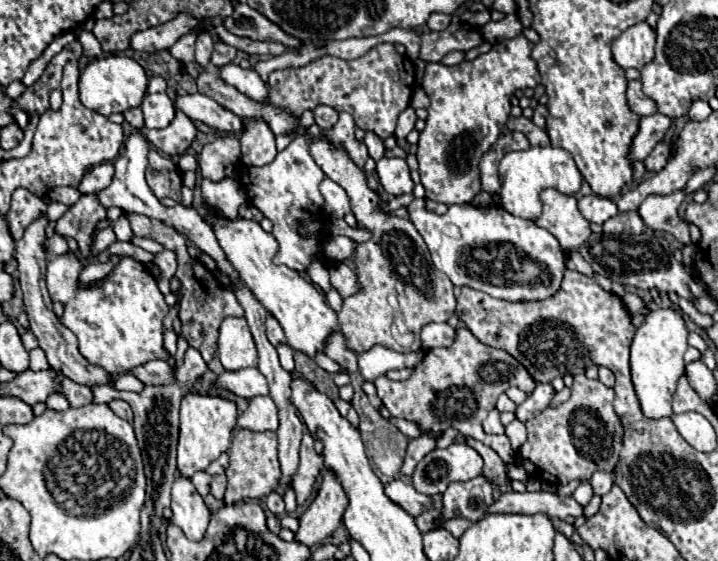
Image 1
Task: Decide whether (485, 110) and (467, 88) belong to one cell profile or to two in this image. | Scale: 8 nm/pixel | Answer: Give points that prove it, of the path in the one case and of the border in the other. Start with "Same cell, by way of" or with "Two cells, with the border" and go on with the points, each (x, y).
Same cell, by way of (483, 111)

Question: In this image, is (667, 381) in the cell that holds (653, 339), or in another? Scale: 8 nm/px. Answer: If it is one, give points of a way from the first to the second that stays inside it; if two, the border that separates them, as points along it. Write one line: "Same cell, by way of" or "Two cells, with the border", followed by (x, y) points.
Same cell, by way of (658, 376)

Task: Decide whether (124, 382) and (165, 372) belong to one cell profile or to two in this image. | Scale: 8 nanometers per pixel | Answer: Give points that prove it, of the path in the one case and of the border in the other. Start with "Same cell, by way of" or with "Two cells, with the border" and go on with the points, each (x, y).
Two cells, with the border (130, 373), (137, 376), (137, 378), (139, 378), (139, 380), (141, 380), (141, 382), (143, 382), (143, 384), (146, 385)

